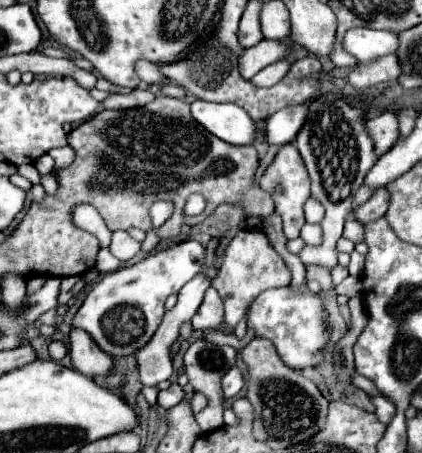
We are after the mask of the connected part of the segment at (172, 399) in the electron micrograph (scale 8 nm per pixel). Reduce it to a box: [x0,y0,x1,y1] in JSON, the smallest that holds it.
[158,382,184,408]

